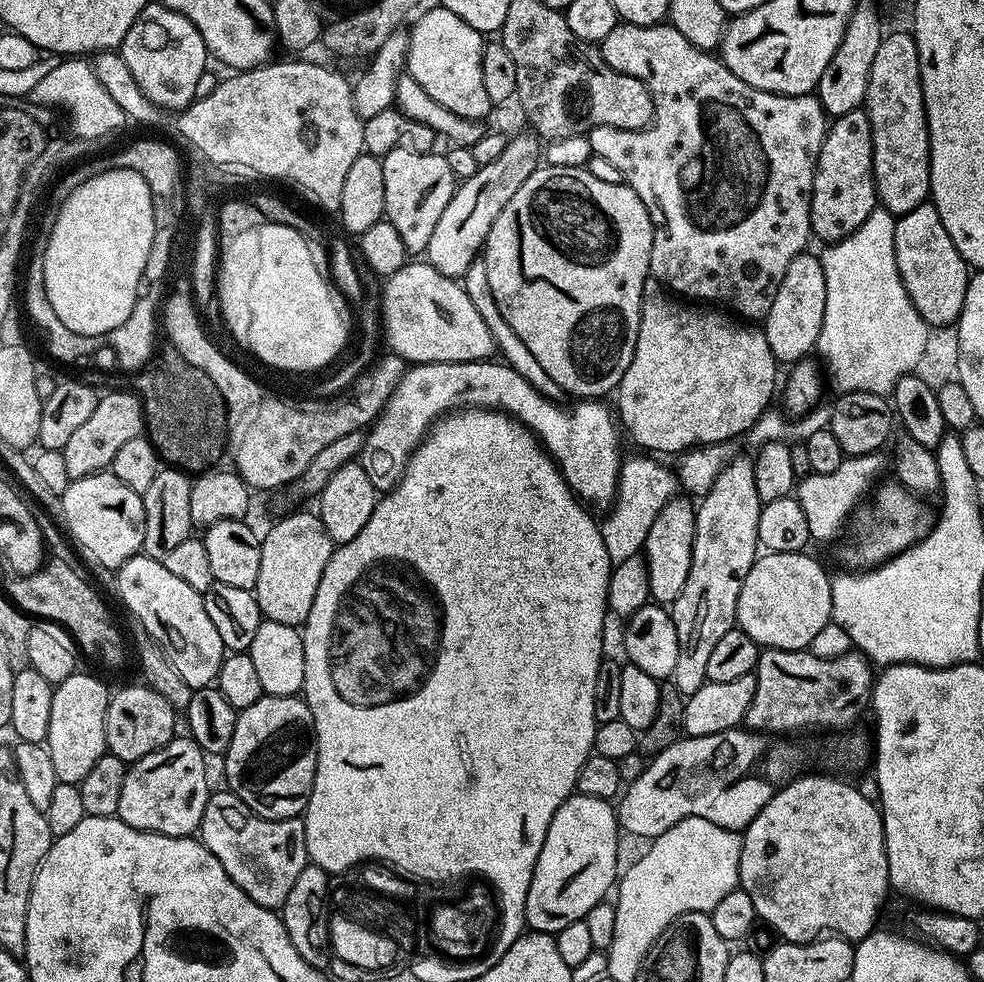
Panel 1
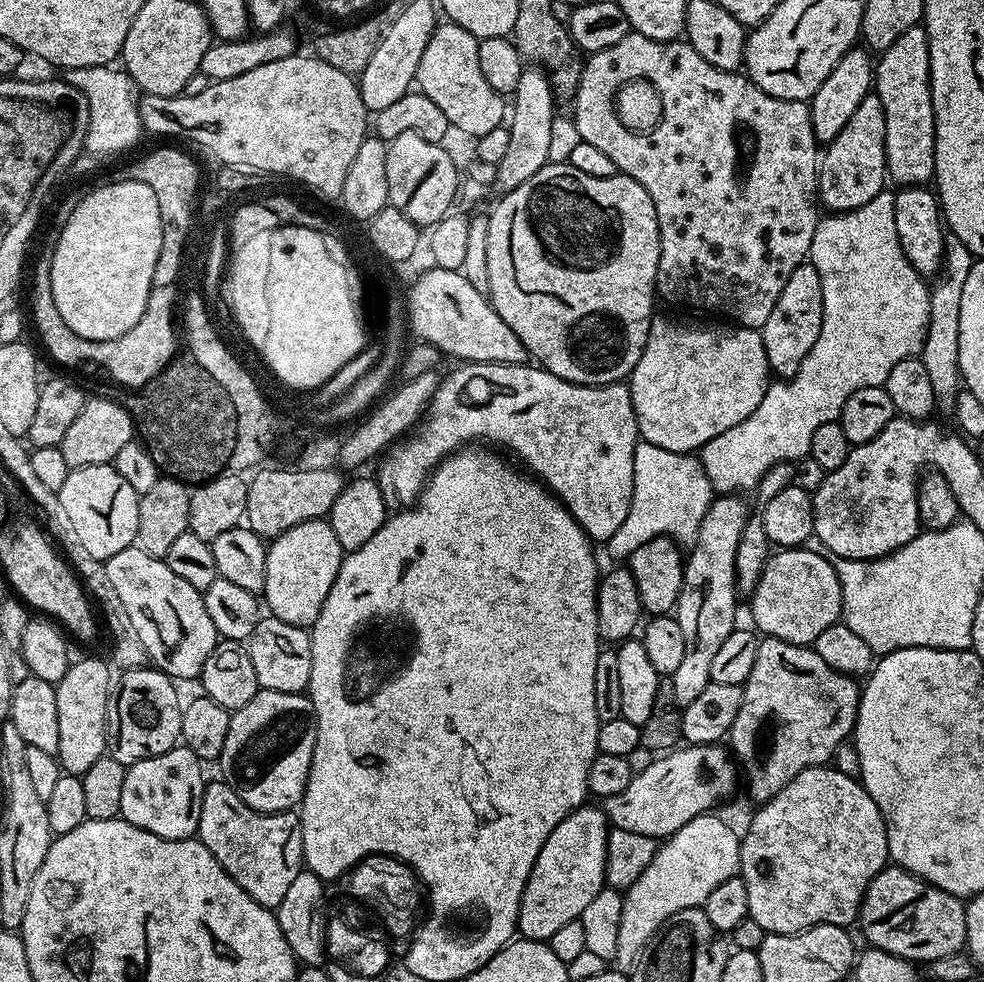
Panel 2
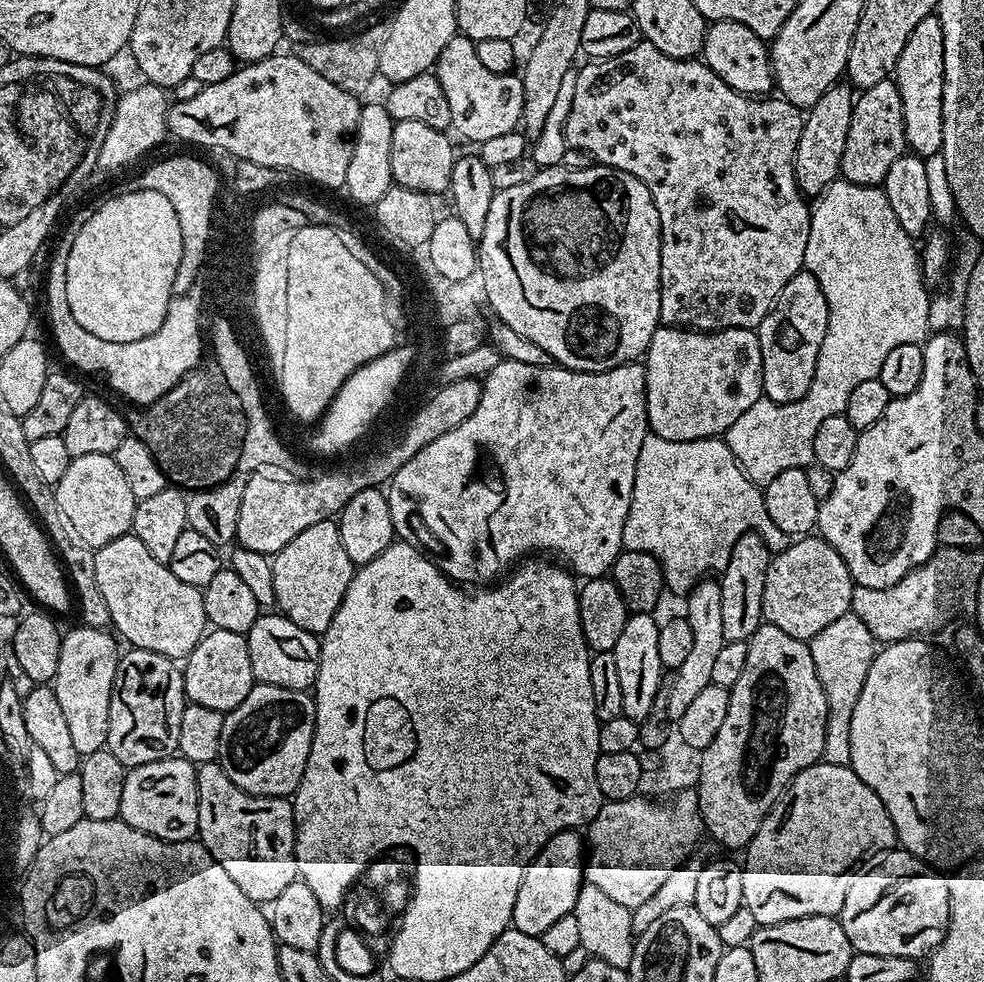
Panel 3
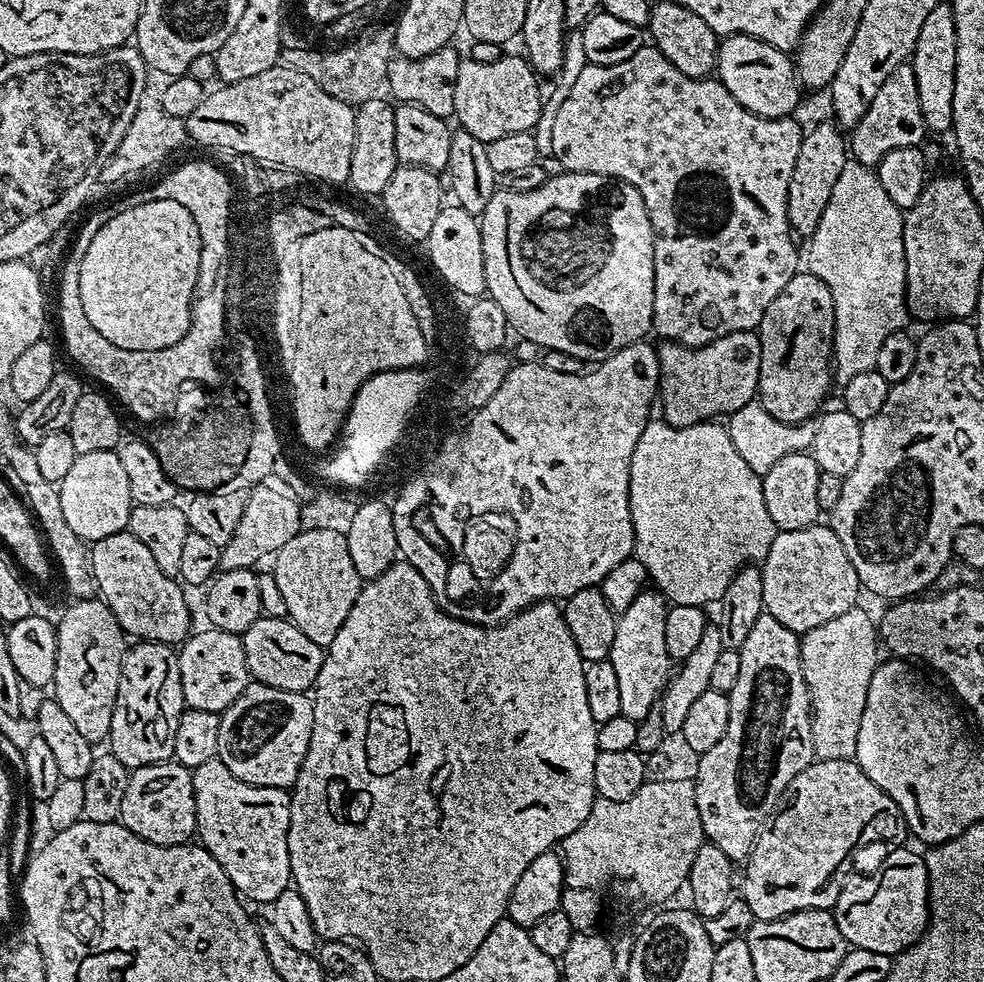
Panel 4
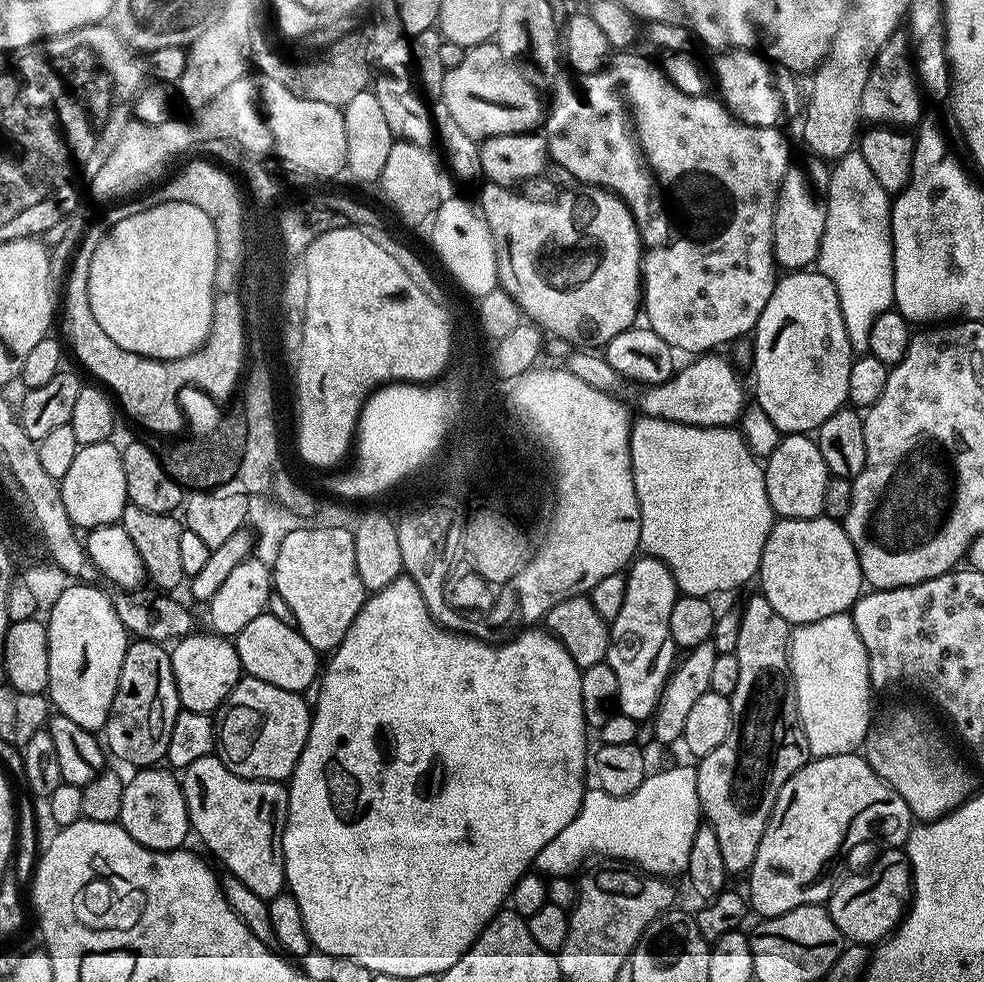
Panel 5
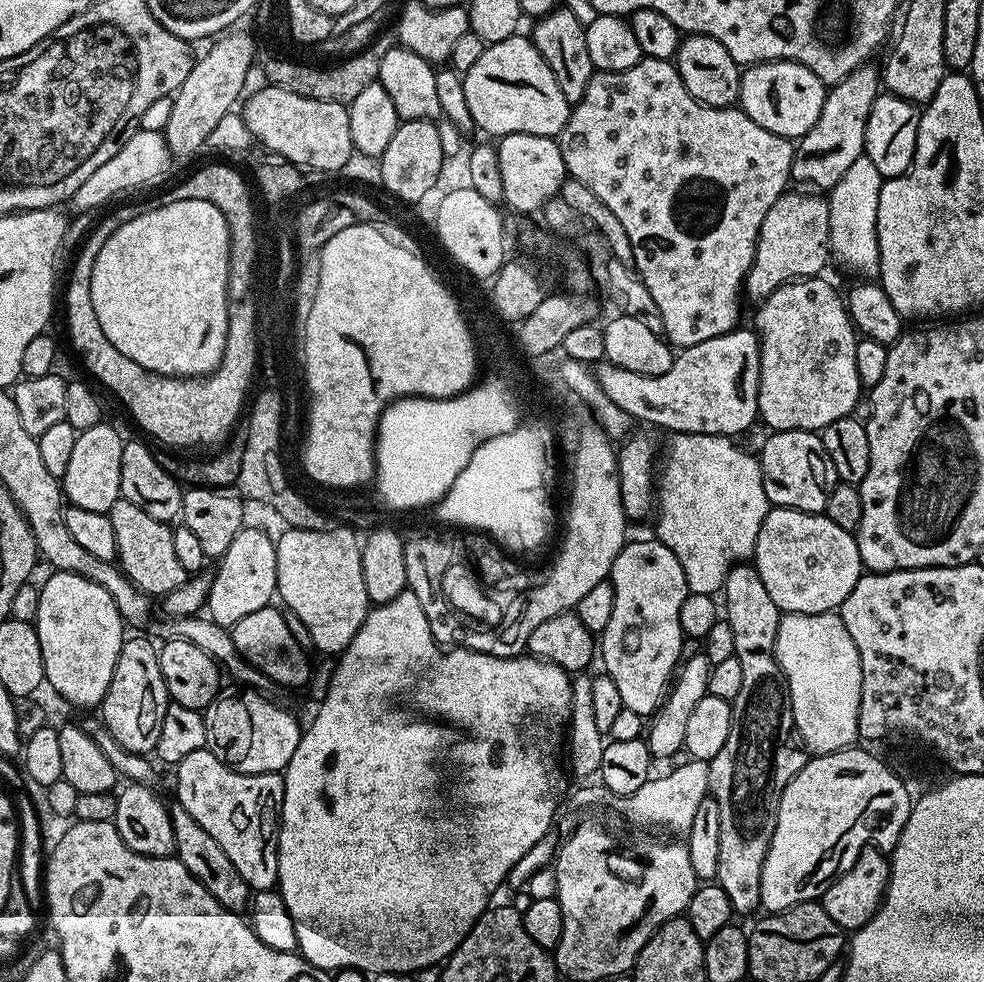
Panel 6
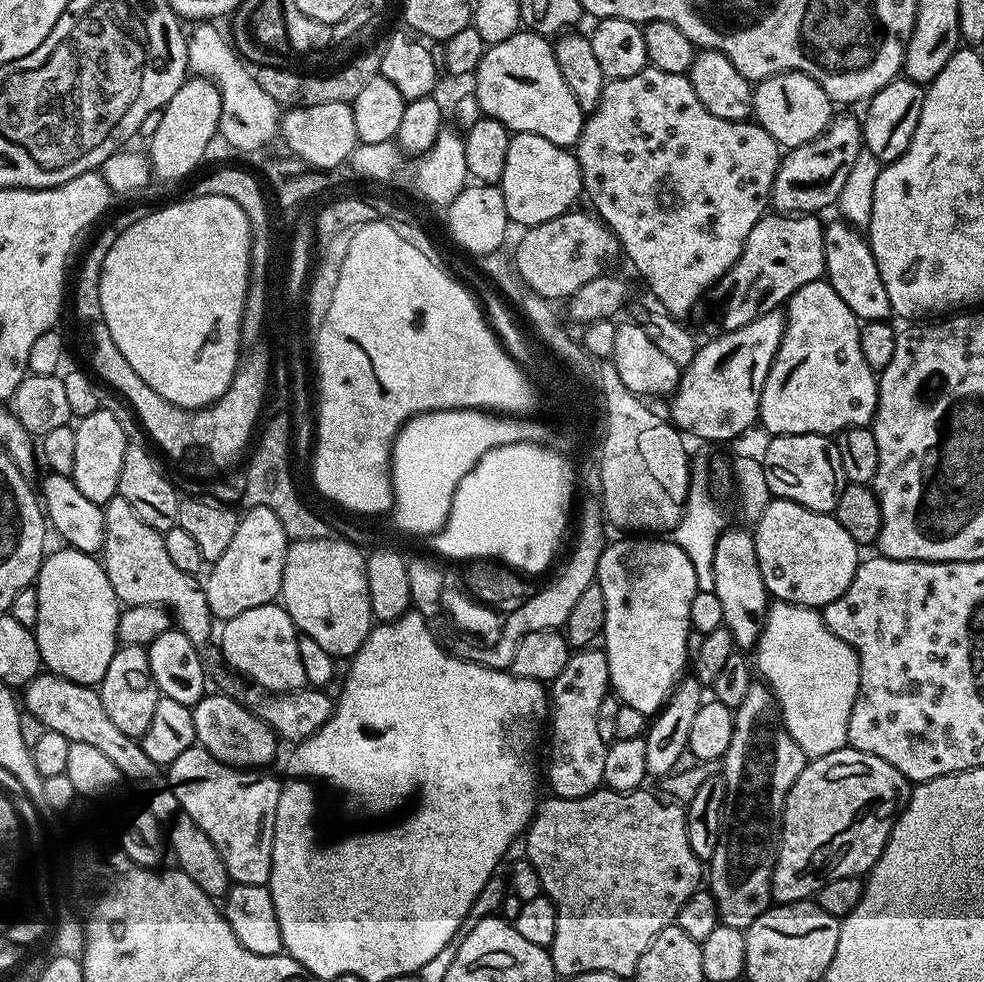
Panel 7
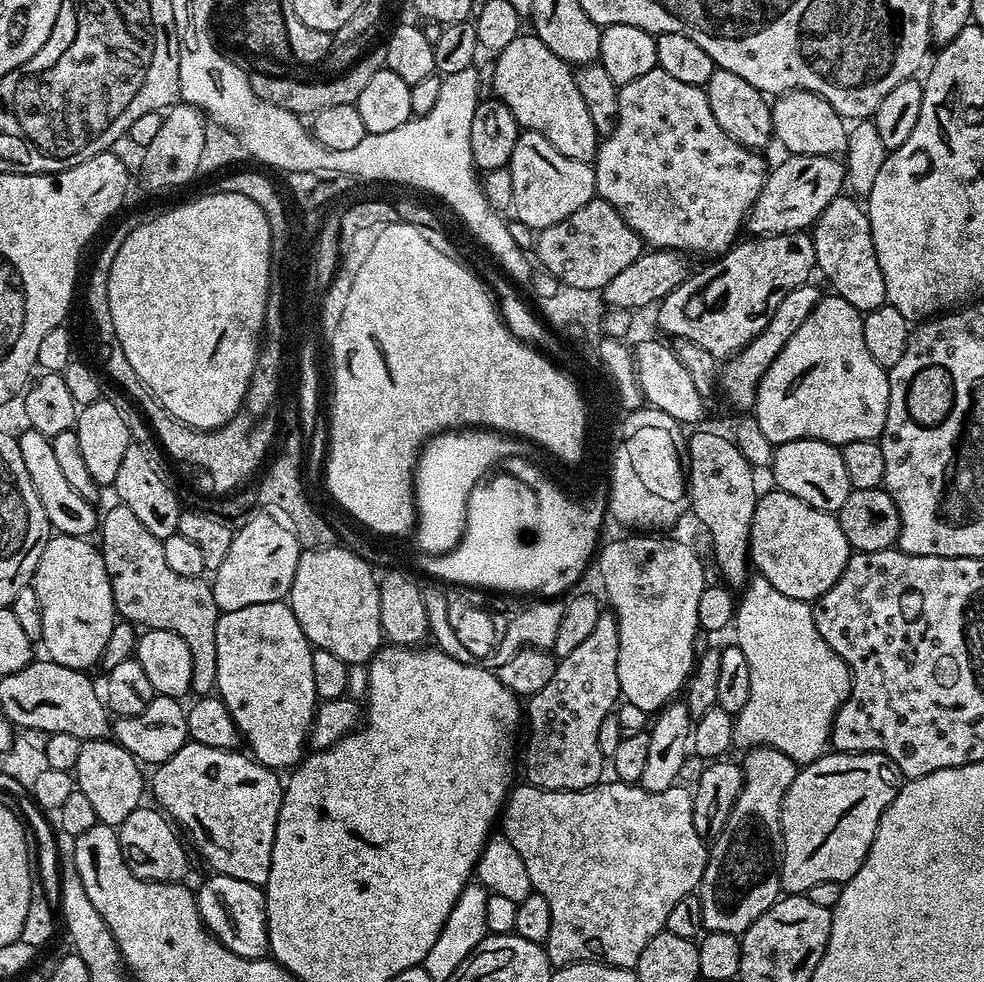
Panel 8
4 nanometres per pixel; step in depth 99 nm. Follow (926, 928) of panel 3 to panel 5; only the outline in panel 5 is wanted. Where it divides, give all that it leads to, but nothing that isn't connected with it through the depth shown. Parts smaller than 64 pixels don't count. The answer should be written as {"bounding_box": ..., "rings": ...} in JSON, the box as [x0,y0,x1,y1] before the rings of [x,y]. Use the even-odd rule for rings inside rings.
{"bounding_box":[826,850,914,946],"rings":[[[896,850],[900,852],[884,852],[880,857],[877,858],[876,861],[872,864],[872,869],[869,872],[864,872],[861,876],[852,876],[849,880],[841,879],[839,883],[837,883],[833,893],[828,897],[826,901],[826,907],[828,913],[830,914],[830,918],[834,922],[834,926],[838,926],[838,930],[844,936],[845,941],[851,942],[853,944],[863,944],[865,946],[876,946],[881,943],[885,938],[892,935],[893,932],[896,931],[901,920],[904,919],[906,915],[906,909],[910,904],[910,897],[913,895],[914,889],[912,886],[912,870],[908,863],[908,853],[904,850]]]}

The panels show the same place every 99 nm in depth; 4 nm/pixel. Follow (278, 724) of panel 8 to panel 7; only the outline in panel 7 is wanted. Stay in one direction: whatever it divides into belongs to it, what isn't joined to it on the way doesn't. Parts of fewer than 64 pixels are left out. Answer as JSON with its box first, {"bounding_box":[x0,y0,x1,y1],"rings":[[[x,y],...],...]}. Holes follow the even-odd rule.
{"bounding_box":[218,603,306,692],"rings":[[[279,603],[254,606],[254,610],[242,610],[242,614],[223,621],[221,628],[224,629],[221,632],[219,629],[218,640],[220,636],[220,652],[224,655],[222,660],[237,676],[271,692],[292,692],[296,688],[305,687],[306,673],[303,670],[302,657],[298,654],[298,629],[288,611]]]}

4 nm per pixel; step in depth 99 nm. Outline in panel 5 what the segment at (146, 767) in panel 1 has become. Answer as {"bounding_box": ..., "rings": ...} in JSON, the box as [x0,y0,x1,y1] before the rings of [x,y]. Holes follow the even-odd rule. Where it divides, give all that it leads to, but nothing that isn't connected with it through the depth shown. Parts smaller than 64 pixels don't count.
{"bounding_box":[119,766,190,852],"rings":[[[164,766],[139,769],[133,780],[124,785],[122,794],[122,814],[119,824],[142,846],[155,852],[171,852],[179,849],[180,844],[190,836],[188,807],[181,781],[171,776],[173,773]]]}

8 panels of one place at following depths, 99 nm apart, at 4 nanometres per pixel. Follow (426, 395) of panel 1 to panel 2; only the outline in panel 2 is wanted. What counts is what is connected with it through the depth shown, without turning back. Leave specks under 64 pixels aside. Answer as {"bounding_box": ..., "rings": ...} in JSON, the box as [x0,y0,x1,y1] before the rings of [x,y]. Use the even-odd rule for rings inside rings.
{"bounding_box":[374,362,640,542],"rings":[[[464,362],[456,367],[460,368],[454,369],[449,376],[445,375],[440,383],[436,385],[430,397],[432,413],[429,414],[428,421],[424,425],[421,423],[407,438],[401,439],[395,446],[389,447],[386,455],[379,461],[374,479],[376,485],[382,490],[385,509],[411,509],[416,501],[420,499],[420,493],[424,491],[424,485],[427,484],[428,477],[435,472],[436,465],[441,460],[453,455],[457,450],[463,449],[467,445],[464,444],[467,440],[489,440],[492,444],[501,444],[502,447],[516,452],[517,458],[533,472],[531,475],[568,509],[568,512],[578,522],[580,529],[587,534],[589,540],[593,542],[599,542],[599,540],[600,542],[607,542],[614,534],[614,530],[618,530],[618,526],[622,526],[622,522],[626,522],[626,514],[630,510],[630,498],[634,494],[634,450],[640,440],[640,431],[638,430],[638,422],[634,418],[634,406],[632,405],[627,383],[571,384],[554,374],[550,374],[545,368],[533,366],[531,363],[474,364]]]}

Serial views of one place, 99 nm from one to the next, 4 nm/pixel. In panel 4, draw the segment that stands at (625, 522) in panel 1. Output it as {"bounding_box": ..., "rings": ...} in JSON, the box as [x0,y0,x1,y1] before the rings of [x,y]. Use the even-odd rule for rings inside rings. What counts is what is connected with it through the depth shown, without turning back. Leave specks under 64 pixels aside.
{"bounding_box":[628,422,777,606],"rings":[[[650,422],[642,430],[642,438],[638,438],[638,446],[634,446],[634,458],[630,462],[630,498],[628,499],[628,517],[630,518],[630,538],[632,539],[631,551],[642,562],[646,562],[646,570],[652,575],[652,584],[660,587],[660,592],[673,605],[686,606],[690,602],[704,602],[715,592],[725,591],[729,583],[732,568],[745,554],[763,554],[770,550],[770,546],[777,538],[774,522],[770,522],[766,515],[766,506],[762,506],[762,494],[760,493],[760,482],[752,475],[746,466],[730,450],[730,442],[726,442],[723,431],[719,427],[709,426],[707,428],[694,428],[688,431],[667,432],[664,428]]]}

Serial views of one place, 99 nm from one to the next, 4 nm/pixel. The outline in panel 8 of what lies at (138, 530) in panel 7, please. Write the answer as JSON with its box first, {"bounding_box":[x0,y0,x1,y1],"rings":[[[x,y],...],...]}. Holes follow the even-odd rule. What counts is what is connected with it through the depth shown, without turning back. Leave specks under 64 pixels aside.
{"bounding_box":[98,502,220,697],"rings":[[[116,502],[108,513],[103,513],[98,524],[100,556],[110,578],[117,617],[141,629],[174,630],[190,649],[194,658],[192,692],[197,697],[207,696],[215,689],[218,674],[218,642],[216,627],[220,607],[214,602],[212,585],[207,579],[195,576],[182,578],[166,563],[164,541],[160,540],[130,510],[130,506]]]}

